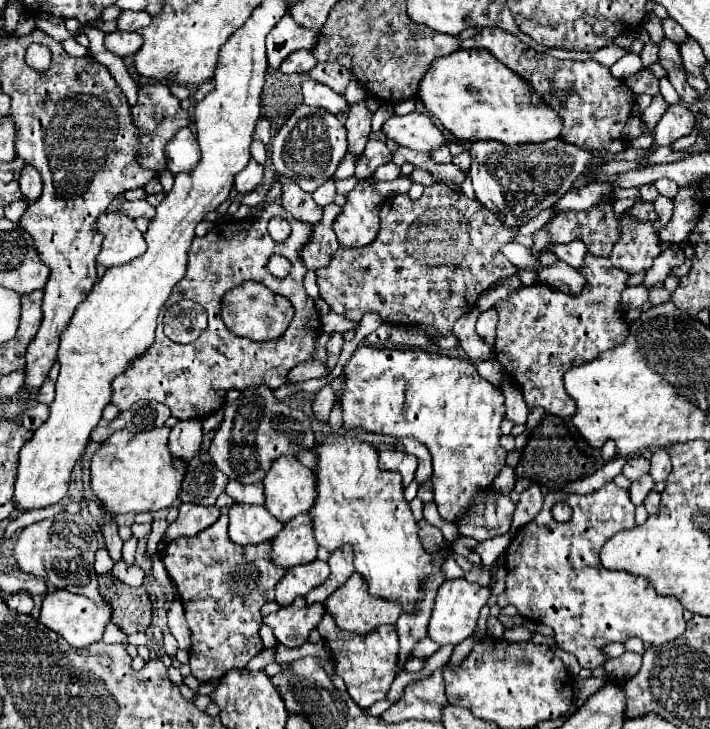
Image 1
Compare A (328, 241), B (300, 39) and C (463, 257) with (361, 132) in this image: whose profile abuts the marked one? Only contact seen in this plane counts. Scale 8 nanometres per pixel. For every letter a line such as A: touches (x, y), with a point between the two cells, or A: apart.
A: apart
B: apart
C: apart

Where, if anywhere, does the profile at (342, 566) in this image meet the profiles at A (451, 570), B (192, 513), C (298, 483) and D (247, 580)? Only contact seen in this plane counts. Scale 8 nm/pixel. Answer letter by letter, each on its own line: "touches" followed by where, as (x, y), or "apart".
A: apart
B: apart
C: apart
D: apart

